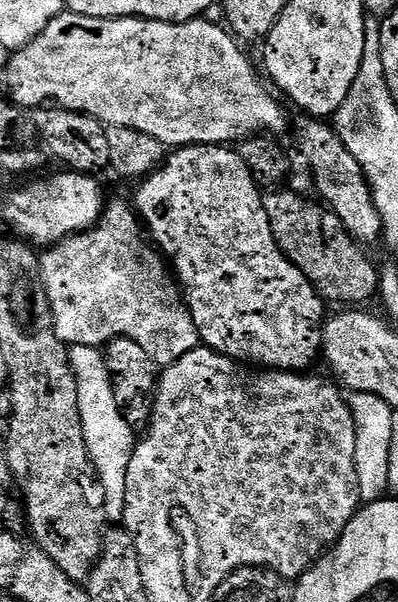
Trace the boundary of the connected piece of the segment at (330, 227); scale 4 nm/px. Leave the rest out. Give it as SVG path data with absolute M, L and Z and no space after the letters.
M287 186L263 192L263 205L279 248L309 278L324 301L343 304L339 306L366 305L363 303L378 293L380 269L375 269L374 262L367 257L368 249L347 233L335 212L314 199L306 199L306 195Z

